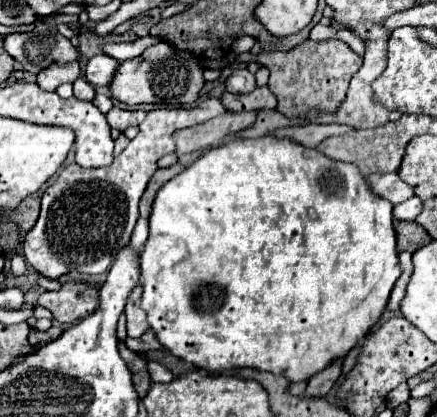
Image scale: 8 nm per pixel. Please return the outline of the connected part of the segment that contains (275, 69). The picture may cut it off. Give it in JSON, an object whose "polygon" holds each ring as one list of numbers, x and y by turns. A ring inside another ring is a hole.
{"polygon":[[303,41,291,51,279,53,243,53,236,59,236,63,249,63,256,61,269,67,269,91,277,97,277,109,287,117,301,117,305,119,305,111,309,109,323,109,323,111,335,111,341,101,345,99,349,79,359,69,357,67,357,55,351,51,351,47,343,41]]}

